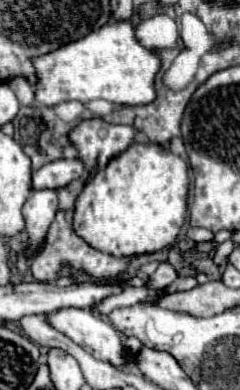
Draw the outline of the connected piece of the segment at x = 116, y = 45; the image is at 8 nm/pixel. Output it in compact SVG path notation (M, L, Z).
M109 22L89 36L57 48L57 52L39 56L33 64L39 74L35 96L49 108L71 100L87 104L97 98L121 106L139 106L157 98L155 76L161 68L161 58L155 50L139 44L131 22Z

